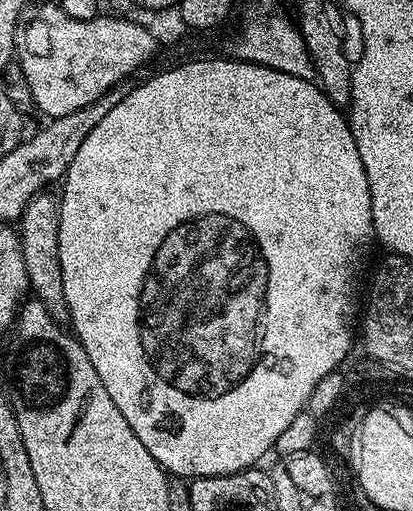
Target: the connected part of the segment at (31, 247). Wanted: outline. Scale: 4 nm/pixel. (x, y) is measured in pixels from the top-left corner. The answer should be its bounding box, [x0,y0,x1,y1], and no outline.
[18,191,69,323]

